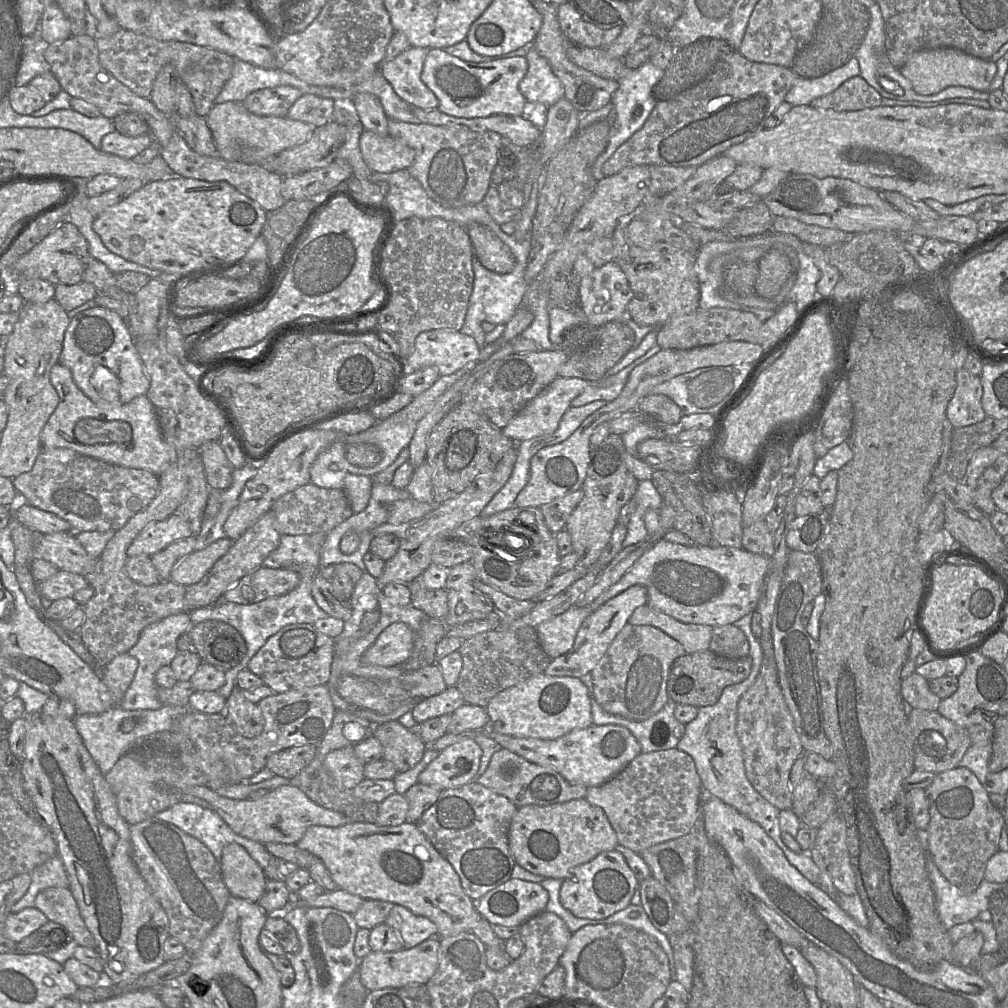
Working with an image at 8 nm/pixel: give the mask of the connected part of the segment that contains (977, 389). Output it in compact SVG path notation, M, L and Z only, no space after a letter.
M965 368L957 370L955 377L956 389L946 410L951 425L953 428L961 428L983 421L986 414L982 407L981 378Z

